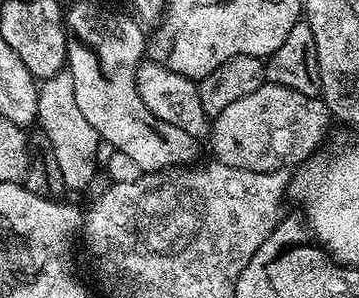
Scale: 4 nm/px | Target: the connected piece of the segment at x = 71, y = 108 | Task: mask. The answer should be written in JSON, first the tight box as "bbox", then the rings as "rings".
{"bbox":[36,68,99,191],"rings":[[[67,68],[44,79],[38,85],[36,112],[38,127],[43,128],[49,140],[50,153],[63,173],[66,189],[72,191],[85,187],[97,171],[96,152],[99,136],[95,128],[84,119],[75,102],[74,81]]]}

